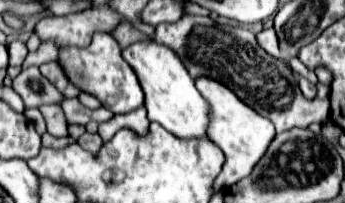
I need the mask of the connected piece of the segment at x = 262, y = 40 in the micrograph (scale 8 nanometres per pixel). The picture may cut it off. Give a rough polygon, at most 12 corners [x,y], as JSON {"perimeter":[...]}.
{"perimeter":[[274,29],[256,35],[260,47],[280,59],[280,45]]}

